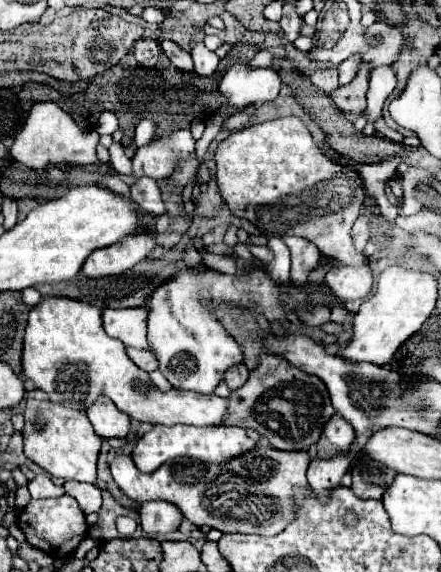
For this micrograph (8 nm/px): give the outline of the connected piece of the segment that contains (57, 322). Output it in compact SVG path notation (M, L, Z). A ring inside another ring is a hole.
M44 296L30 310L22 368L36 388L48 392L52 402L62 402L76 410L86 410L100 394L106 394L122 412L150 424L220 426L226 420L228 398L216 394L204 396L176 388L160 394L160 390L150 382L148 372L134 366L126 356L124 344L104 332L102 308L90 306L84 300Z

